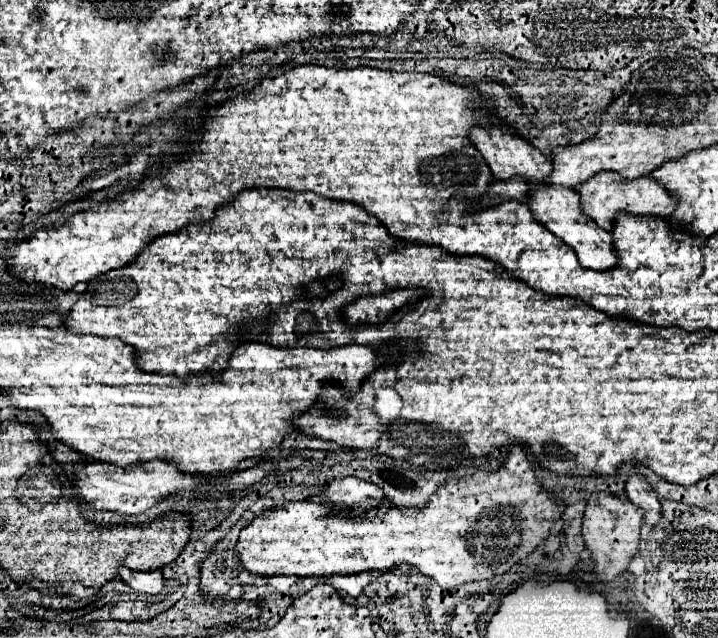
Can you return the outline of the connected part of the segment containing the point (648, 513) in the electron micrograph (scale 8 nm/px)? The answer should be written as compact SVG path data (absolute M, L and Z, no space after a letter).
M630 474L626 480L626 496L632 504L644 510L644 522L648 526L654 526L662 518L662 506L658 502L656 492L652 486L648 486L648 480L642 474Z

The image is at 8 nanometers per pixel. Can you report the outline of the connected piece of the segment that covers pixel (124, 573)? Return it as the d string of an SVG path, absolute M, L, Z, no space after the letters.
M122 568L120 570L120 578L134 588L136 592L144 592L144 594L160 594L164 590L164 576L160 570L152 570L152 572L136 572L130 568Z

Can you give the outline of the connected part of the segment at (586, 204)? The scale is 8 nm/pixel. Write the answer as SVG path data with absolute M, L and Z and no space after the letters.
M602 172L602 174L596 174L592 180L584 182L582 186L578 186L576 192L580 194L580 206L584 208L584 214L588 218L592 218L600 228L610 230L610 232L614 226L614 218L622 212L634 214L634 216L668 218L676 208L676 200L658 182L654 182L654 178L650 178L650 176L626 180L616 172Z

